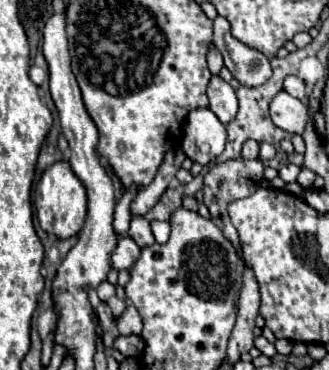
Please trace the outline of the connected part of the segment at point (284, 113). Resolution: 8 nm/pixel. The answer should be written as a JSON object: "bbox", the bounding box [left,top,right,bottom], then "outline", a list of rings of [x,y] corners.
{"bbox":[270,92,308,134],"outline":[[[280,92],[270,102],[270,118],[284,132],[302,134],[308,122],[308,108],[302,100],[292,98],[286,92]]]}

